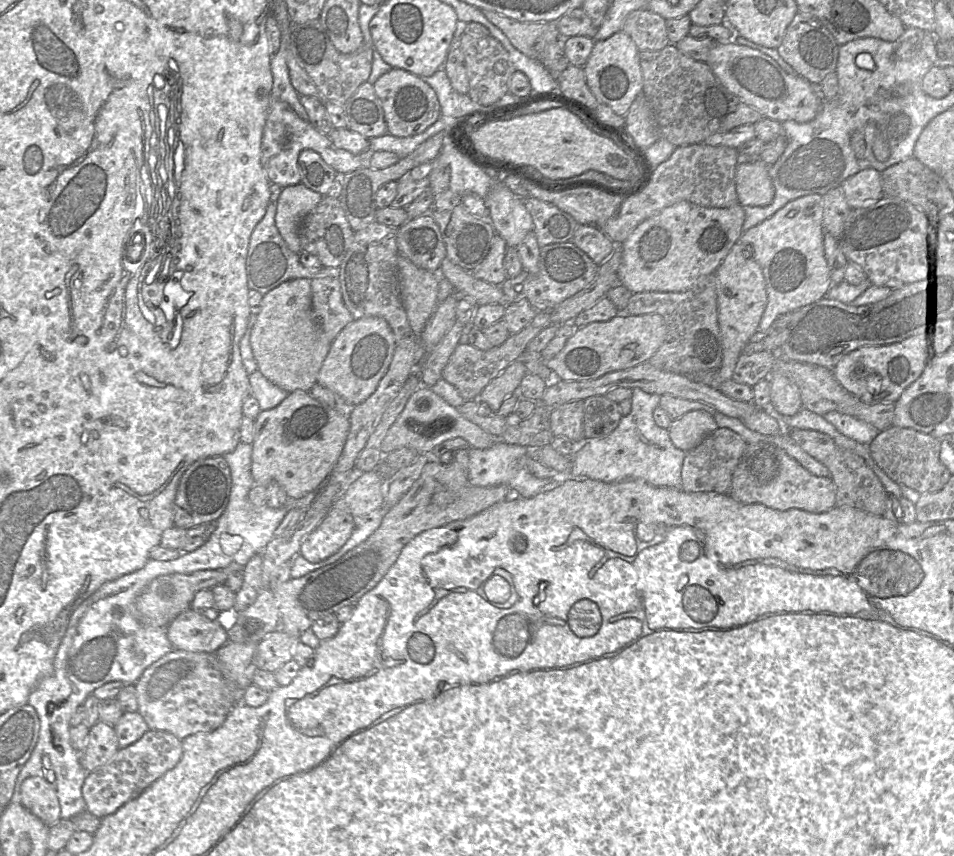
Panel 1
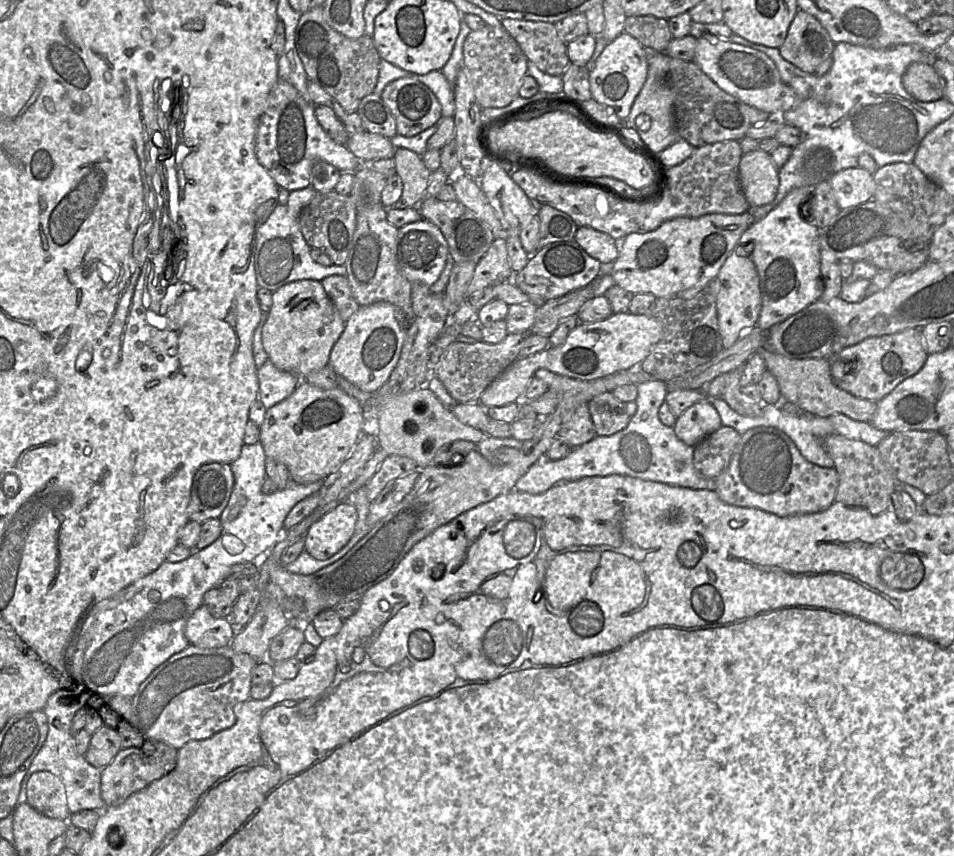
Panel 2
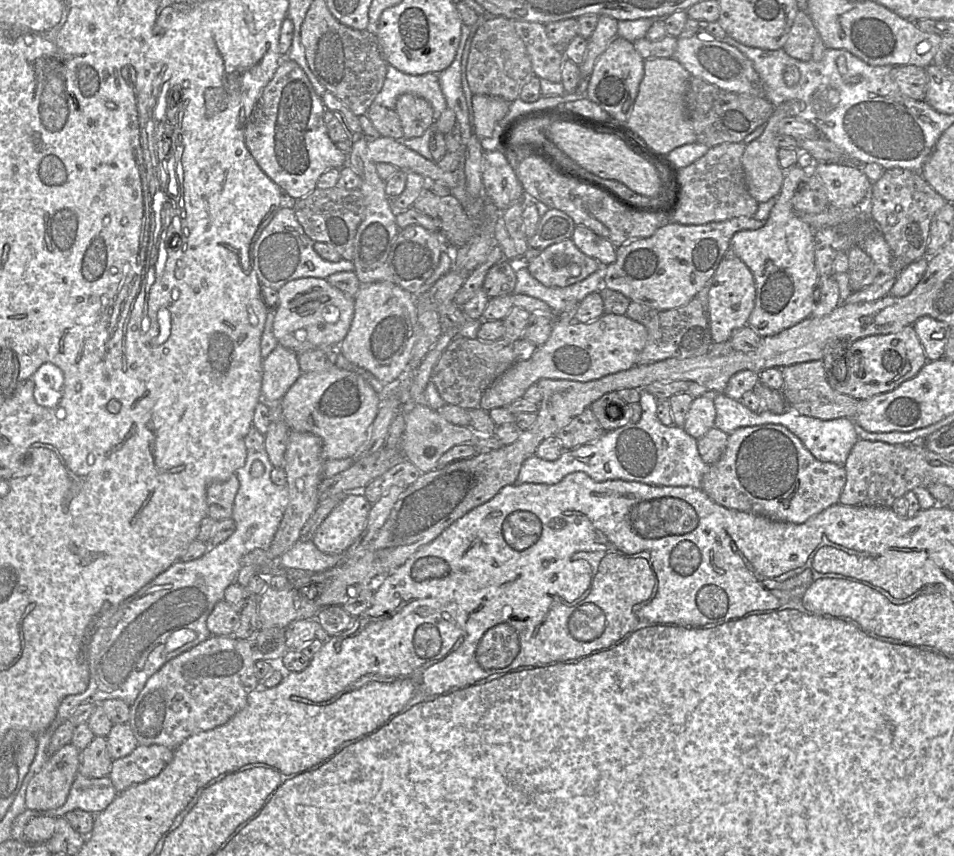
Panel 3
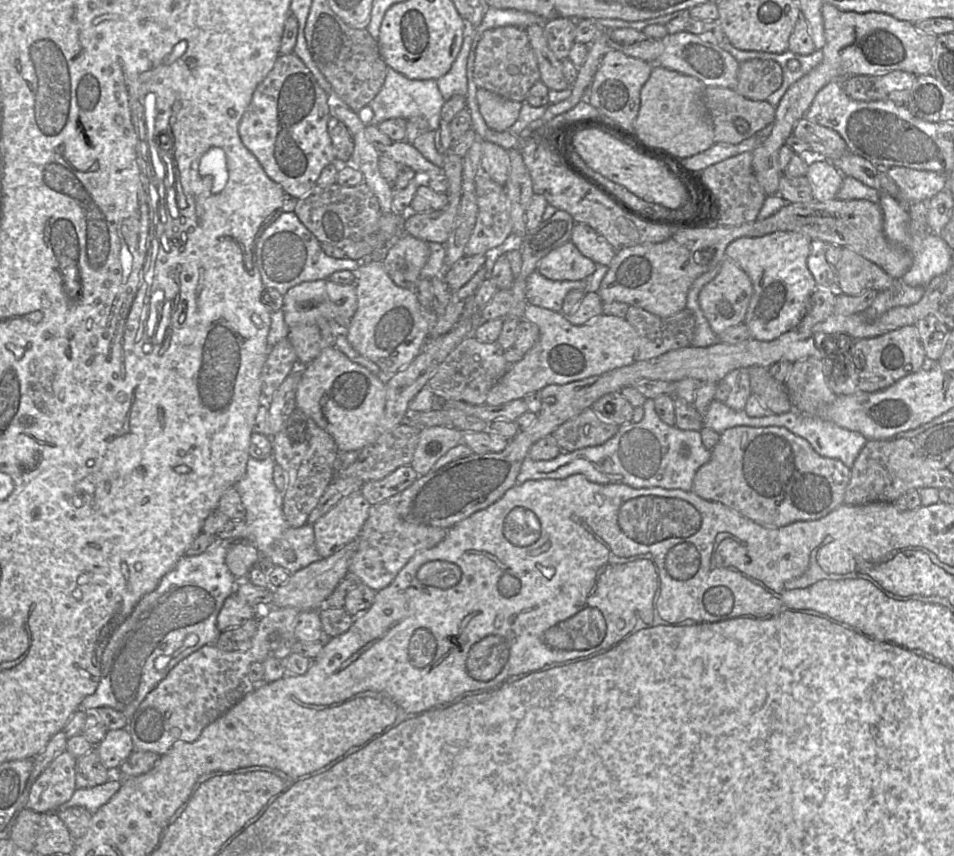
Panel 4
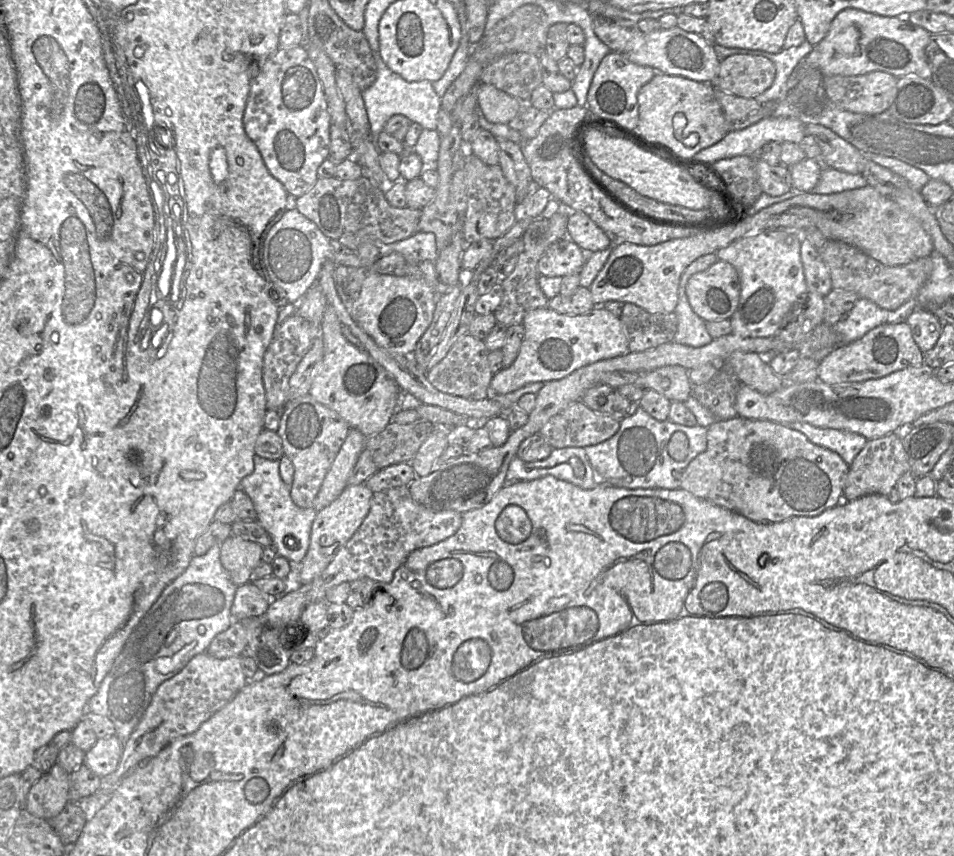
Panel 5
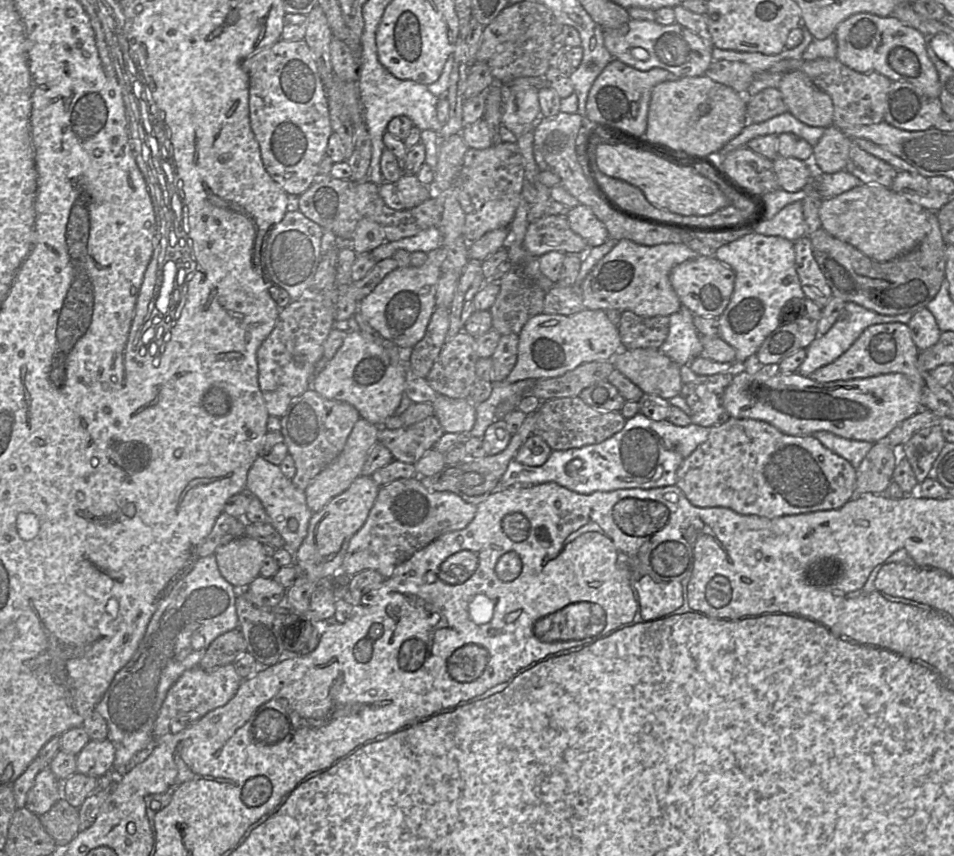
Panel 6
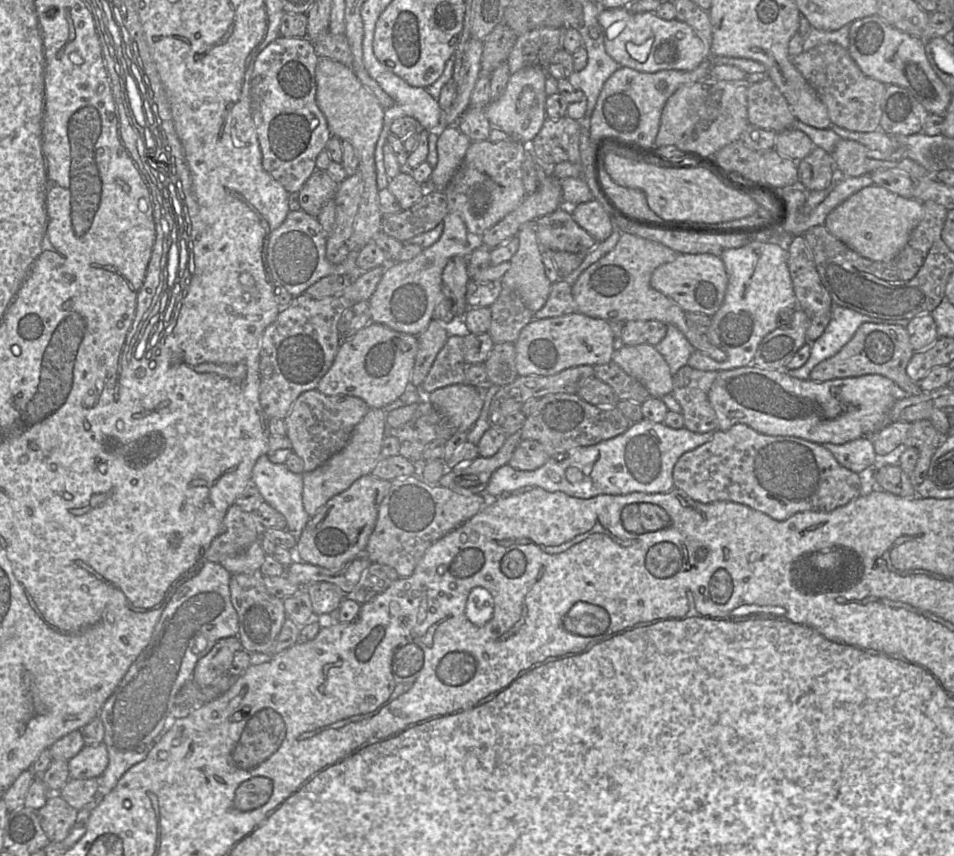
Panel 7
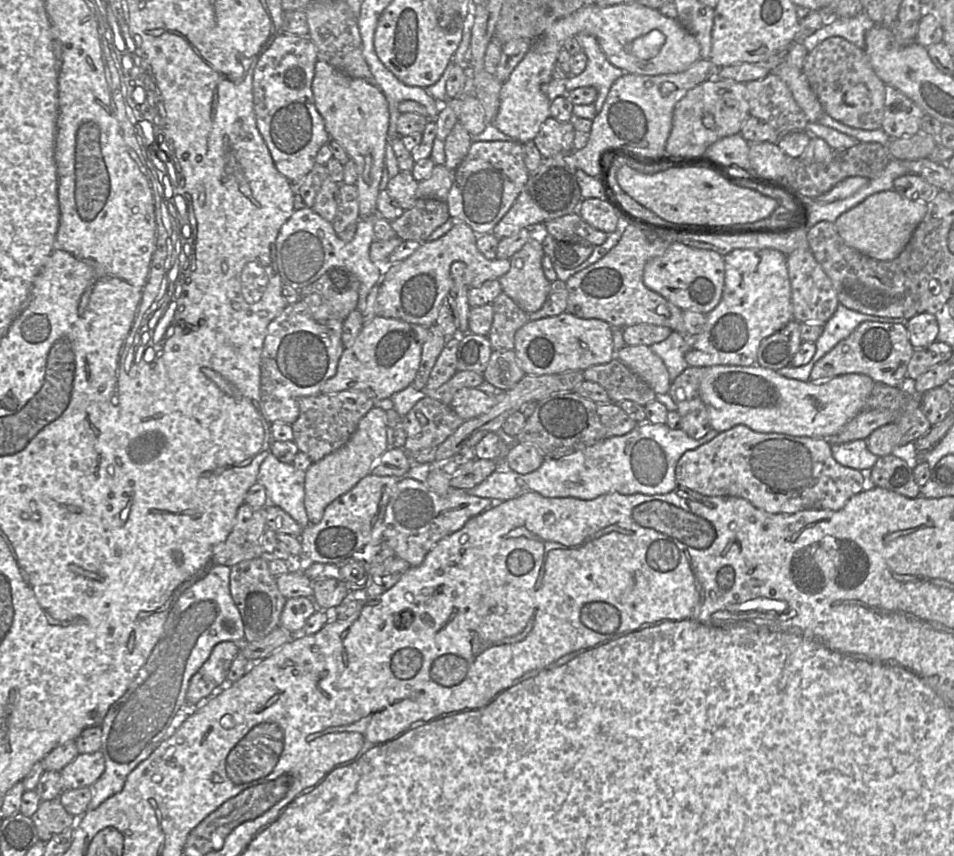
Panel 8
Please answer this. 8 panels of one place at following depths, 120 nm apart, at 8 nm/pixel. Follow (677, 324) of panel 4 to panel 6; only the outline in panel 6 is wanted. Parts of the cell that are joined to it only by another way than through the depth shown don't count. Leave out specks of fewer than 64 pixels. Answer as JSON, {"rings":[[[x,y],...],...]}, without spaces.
{"rings":[[[622,311],[618,325],[622,350],[659,349],[668,337],[669,329],[669,316],[644,317]]]}

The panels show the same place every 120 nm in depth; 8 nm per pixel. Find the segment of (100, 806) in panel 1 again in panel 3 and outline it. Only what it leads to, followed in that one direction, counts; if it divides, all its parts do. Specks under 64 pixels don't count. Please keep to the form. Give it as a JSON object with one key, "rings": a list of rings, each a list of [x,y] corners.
{"rings":[[[138,745],[132,753],[113,760],[108,777],[117,792],[156,777],[173,759],[174,749],[163,745]]]}

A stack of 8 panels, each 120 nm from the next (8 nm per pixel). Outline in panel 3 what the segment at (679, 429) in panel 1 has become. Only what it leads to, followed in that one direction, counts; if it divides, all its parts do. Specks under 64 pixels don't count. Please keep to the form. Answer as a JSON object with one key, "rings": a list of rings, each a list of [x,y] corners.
{"rings":[[[705,394],[693,399],[682,427],[690,436],[699,439],[714,427],[715,418],[712,394]]]}

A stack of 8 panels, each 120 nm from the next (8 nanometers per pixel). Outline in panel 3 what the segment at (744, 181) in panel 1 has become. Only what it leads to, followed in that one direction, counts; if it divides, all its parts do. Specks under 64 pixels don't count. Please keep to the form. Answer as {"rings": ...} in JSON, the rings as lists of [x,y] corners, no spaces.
{"rings":[[[784,102],[776,106],[772,116],[765,124],[763,134],[746,145],[742,156],[742,166],[745,174],[746,186],[749,194],[758,202],[767,202],[777,197],[781,191],[786,171],[781,168],[778,159],[779,148],[776,145],[776,137],[779,128],[786,118],[797,116],[800,111],[799,102]]]}

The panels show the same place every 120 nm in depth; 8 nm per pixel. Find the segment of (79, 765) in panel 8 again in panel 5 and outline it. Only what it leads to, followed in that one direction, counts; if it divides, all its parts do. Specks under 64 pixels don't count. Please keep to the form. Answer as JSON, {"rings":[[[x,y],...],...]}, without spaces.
{"rings":[[[116,735],[98,738],[92,748],[85,752],[83,764],[99,777],[107,776],[118,767],[123,749]]]}

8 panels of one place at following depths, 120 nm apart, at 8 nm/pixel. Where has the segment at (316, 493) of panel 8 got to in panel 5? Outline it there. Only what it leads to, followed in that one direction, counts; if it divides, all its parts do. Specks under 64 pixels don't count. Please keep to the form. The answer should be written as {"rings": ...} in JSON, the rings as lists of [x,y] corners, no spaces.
{"rings":[[[350,429],[314,500],[313,508],[317,512],[334,501],[348,486],[348,479],[365,449],[366,441],[367,437],[358,429]]]}

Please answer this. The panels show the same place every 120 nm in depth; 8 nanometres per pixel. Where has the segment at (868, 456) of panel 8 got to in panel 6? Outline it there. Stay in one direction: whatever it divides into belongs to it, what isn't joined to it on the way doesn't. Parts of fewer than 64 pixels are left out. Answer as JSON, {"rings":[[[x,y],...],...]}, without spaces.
{"rings":[[[818,431],[813,436],[826,448],[849,461],[855,469],[858,468],[874,445],[868,441],[842,438],[827,431]]]}

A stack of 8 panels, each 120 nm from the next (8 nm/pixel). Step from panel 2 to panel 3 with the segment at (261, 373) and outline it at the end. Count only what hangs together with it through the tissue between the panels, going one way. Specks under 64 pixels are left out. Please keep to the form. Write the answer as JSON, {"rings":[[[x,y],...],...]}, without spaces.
{"rings":[[[281,345],[263,360],[262,402],[278,403],[302,375],[297,354]]]}

